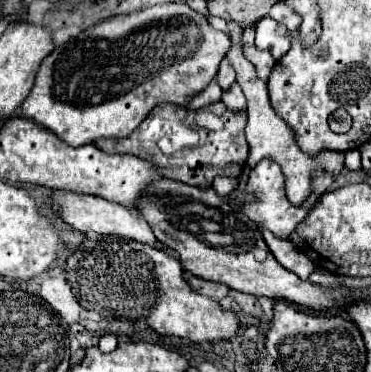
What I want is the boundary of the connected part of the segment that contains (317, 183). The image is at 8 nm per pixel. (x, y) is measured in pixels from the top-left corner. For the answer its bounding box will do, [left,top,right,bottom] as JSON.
[231,159,335,237]

